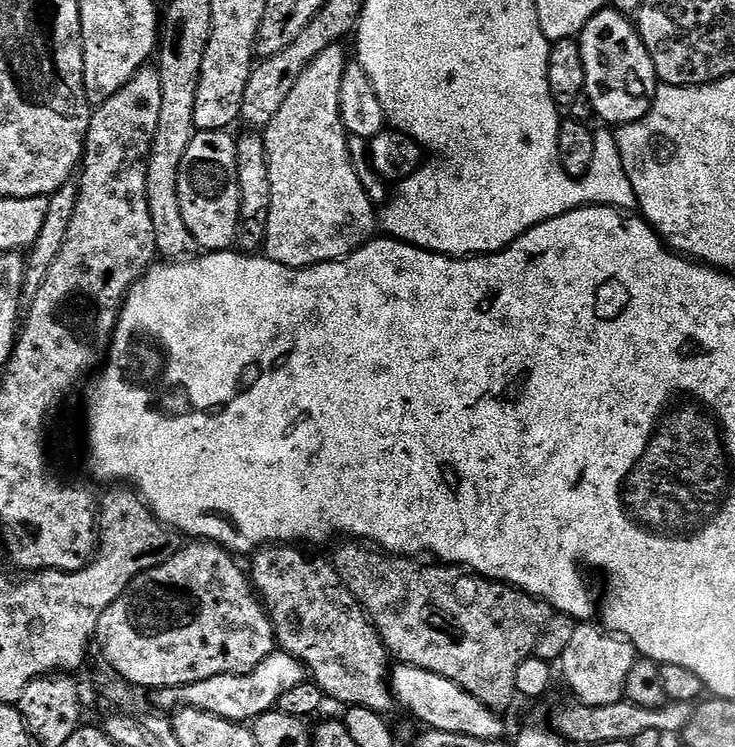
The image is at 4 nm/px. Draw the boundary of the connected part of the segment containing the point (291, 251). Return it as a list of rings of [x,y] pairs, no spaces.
[[[340,42],[331,44],[330,47],[326,50],[322,50],[322,52],[306,66],[306,70],[302,70],[302,78],[298,78],[298,82],[294,82],[294,90],[290,90],[290,95],[286,98],[286,102],[282,102],[282,110],[278,110],[278,114],[274,114],[274,118],[262,132],[264,145],[266,146],[268,169],[270,170],[270,210],[268,211],[268,221],[266,222],[263,251],[266,253],[268,259],[278,262],[282,266],[290,266],[291,268],[312,268],[315,264],[344,260],[347,256],[357,252],[362,245],[367,244],[369,240],[373,239],[375,232],[372,231],[378,228],[377,209],[374,207],[372,199],[366,194],[362,182],[358,182],[358,174],[354,174],[354,166],[352,165],[350,150],[348,149],[349,135],[345,132],[342,122],[340,121],[338,94],[342,88],[344,67],[350,62],[349,57],[344,57],[344,46],[345,45]]]

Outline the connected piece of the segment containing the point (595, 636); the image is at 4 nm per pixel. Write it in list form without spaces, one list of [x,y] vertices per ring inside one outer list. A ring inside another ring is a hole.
[[[592,622],[577,623],[574,638],[559,658],[558,672],[564,675],[568,688],[575,699],[586,706],[614,706],[625,699],[626,677],[638,658],[636,648],[629,640],[615,635]]]

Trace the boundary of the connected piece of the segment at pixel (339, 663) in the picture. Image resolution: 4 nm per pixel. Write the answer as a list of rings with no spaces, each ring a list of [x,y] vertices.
[[[270,544],[257,548],[251,557],[253,560],[250,579],[255,591],[270,609],[279,651],[289,652],[300,661],[307,675],[324,691],[329,701],[337,700],[340,706],[357,704],[381,714],[388,714],[394,708],[388,649],[380,643],[380,635],[376,633],[376,627],[369,620],[364,607],[353,598],[348,587],[340,583],[331,563],[327,559],[311,560],[303,551],[307,552],[303,547],[291,544]]]

